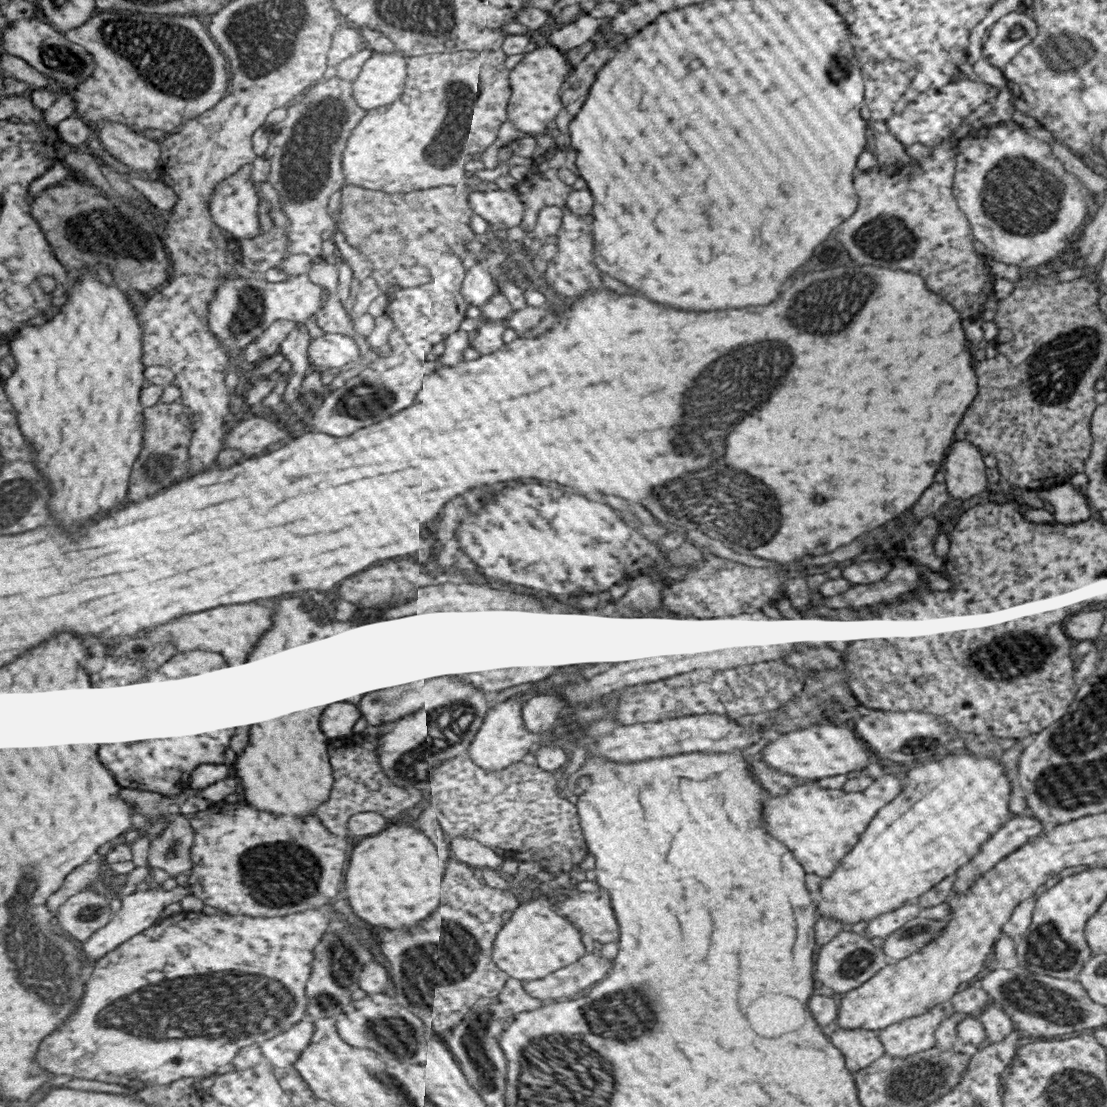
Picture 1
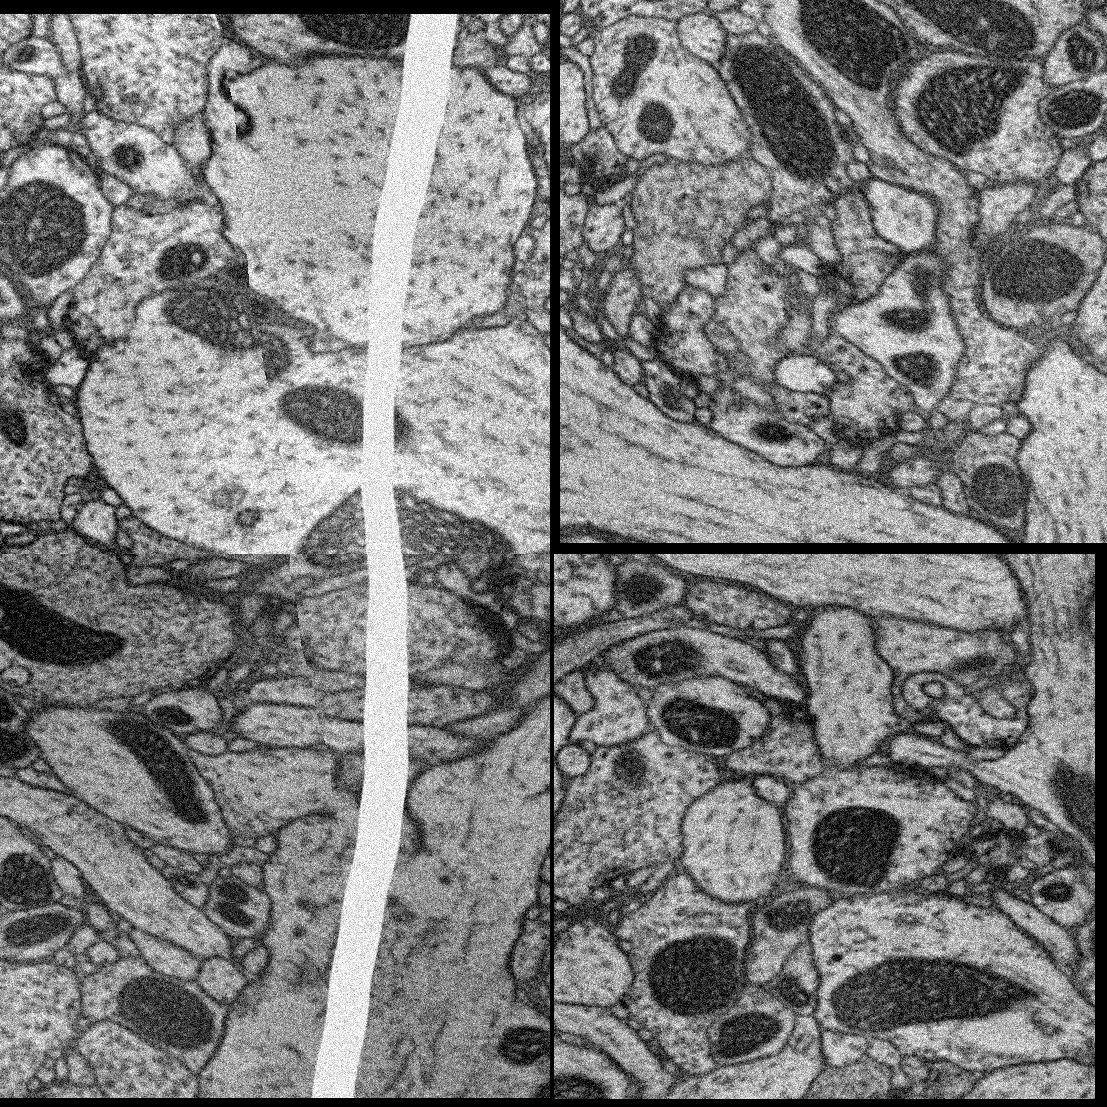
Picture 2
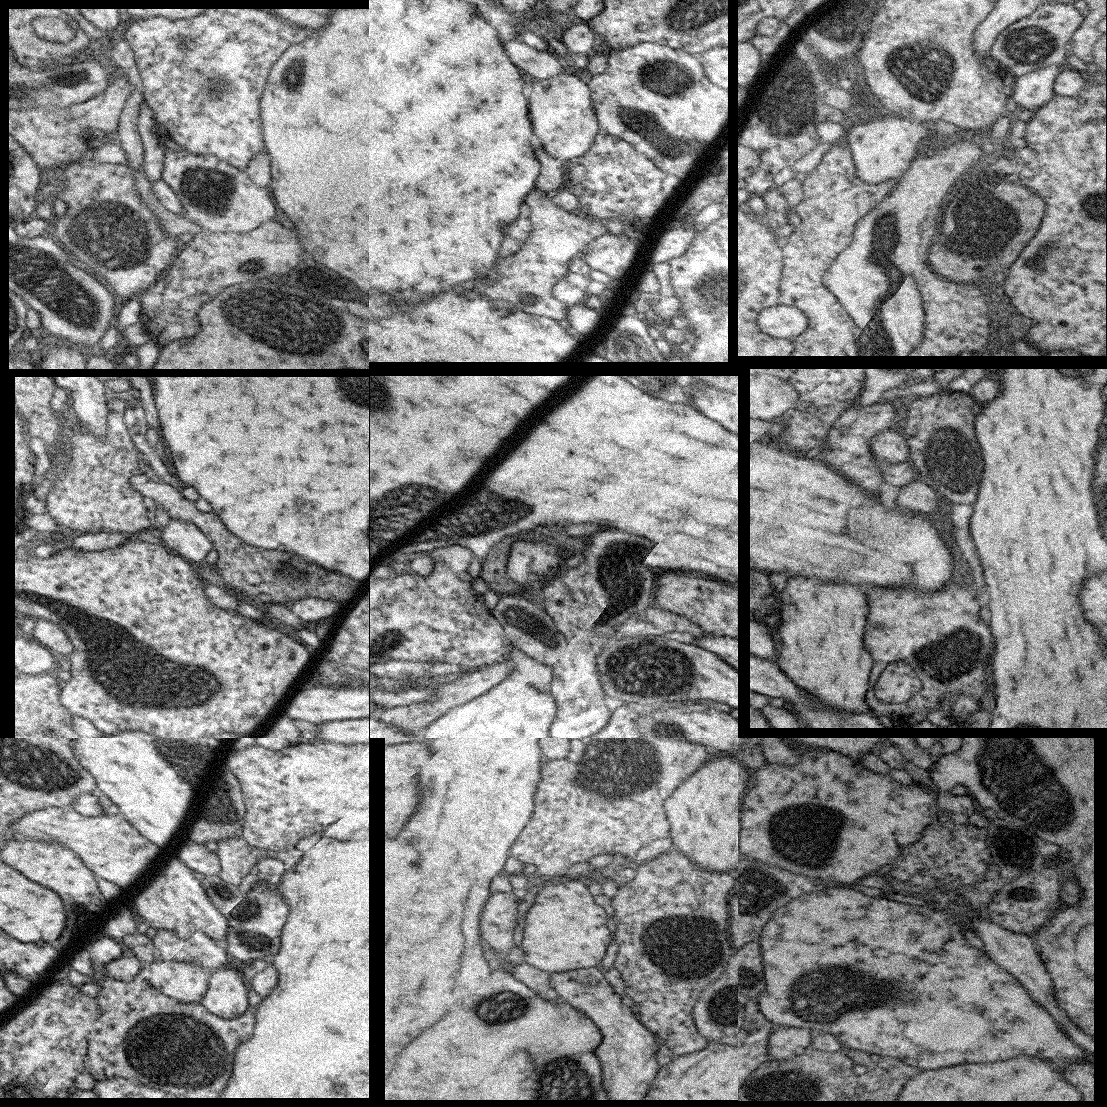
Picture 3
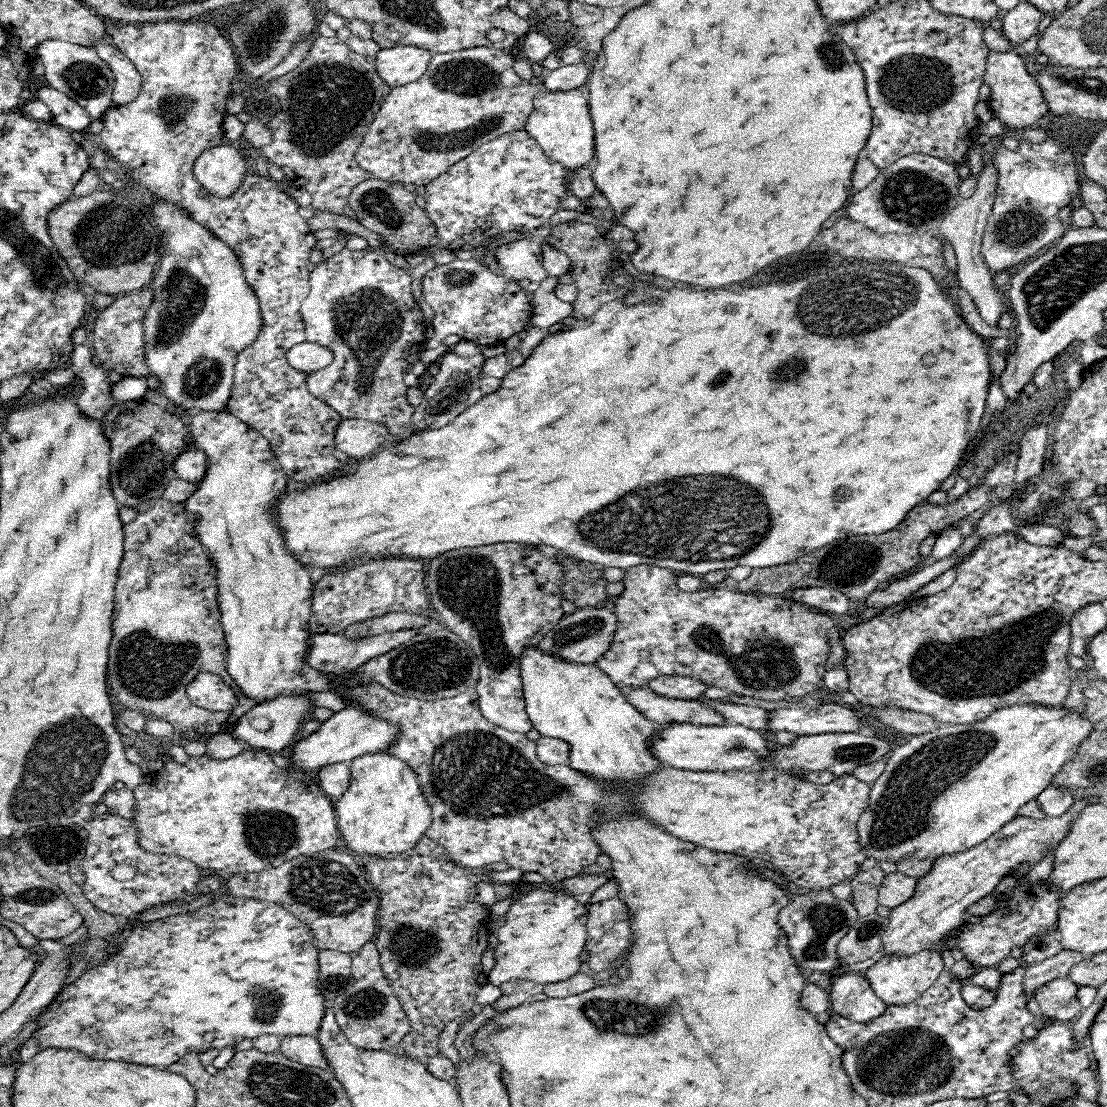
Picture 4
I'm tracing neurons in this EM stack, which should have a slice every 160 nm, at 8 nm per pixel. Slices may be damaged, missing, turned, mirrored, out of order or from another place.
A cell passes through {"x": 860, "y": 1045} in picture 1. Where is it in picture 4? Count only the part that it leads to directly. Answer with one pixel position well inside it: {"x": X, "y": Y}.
{"x": 851, "y": 997}

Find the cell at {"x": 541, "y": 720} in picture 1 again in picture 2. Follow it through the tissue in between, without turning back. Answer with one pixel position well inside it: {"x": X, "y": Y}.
{"x": 572, "y": 687}

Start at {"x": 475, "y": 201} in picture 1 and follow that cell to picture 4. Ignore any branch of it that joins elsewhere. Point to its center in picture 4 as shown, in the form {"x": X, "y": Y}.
{"x": 519, "y": 260}

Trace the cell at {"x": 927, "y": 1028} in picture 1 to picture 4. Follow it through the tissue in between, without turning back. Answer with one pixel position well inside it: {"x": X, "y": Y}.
{"x": 897, "y": 980}

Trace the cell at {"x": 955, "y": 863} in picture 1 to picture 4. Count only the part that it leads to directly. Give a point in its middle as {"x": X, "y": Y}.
{"x": 942, "y": 792}

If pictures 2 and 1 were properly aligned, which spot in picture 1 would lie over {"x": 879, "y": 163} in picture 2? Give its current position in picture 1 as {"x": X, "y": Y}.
{"x": 243, "y": 150}

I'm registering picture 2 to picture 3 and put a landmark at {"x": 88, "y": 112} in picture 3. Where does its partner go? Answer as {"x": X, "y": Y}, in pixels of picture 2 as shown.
{"x": 23, "y": 89}

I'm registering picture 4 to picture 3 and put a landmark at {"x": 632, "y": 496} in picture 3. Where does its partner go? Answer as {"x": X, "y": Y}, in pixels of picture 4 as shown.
{"x": 467, "y": 513}

